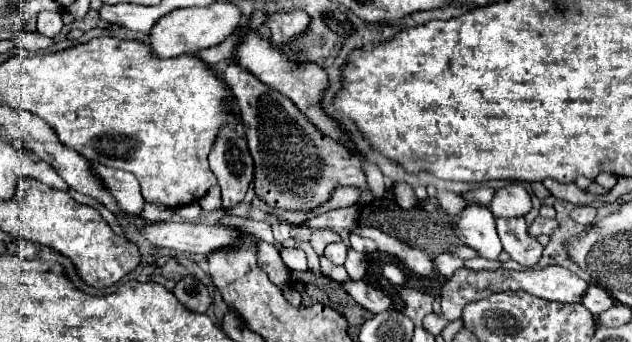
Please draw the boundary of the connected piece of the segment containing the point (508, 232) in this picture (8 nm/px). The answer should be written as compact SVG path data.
M523 217L497 219L497 233L503 243L503 251L517 263L533 267L543 251L543 245L537 239L529 237Z

